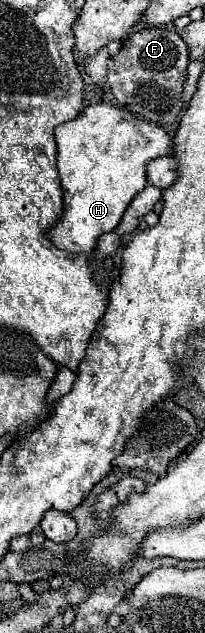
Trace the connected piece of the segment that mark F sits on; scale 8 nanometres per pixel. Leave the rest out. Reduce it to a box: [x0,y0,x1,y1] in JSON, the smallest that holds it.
[106,28,188,126]

